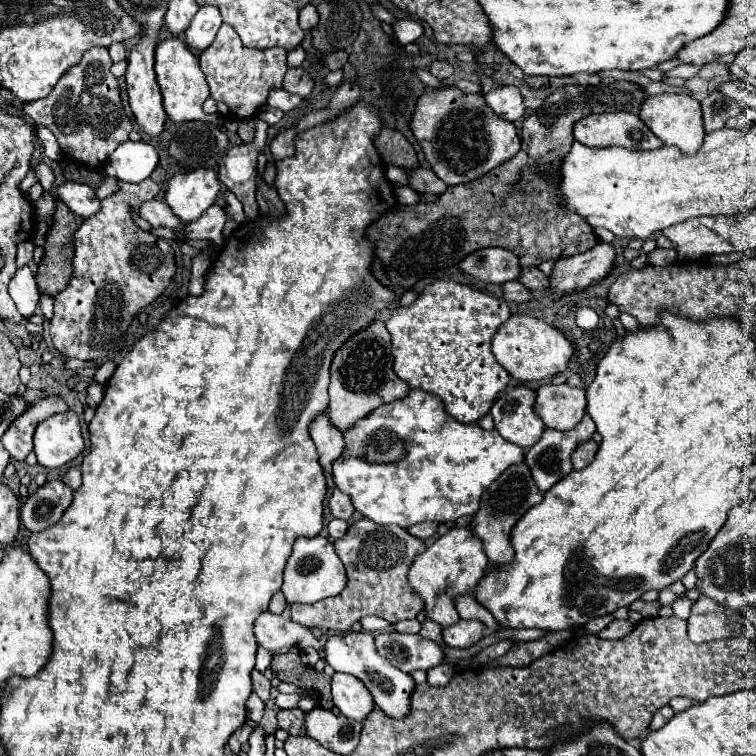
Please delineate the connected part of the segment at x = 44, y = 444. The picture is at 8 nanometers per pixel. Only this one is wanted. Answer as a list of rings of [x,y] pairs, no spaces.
[[[74,411],[42,421],[34,433],[34,453],[46,469],[60,469],[84,451],[80,419]]]

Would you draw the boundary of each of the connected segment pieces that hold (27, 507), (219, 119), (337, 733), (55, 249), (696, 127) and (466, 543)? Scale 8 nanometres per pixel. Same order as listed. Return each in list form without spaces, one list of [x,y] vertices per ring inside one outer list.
[[[52,479],[26,499],[20,511],[22,523],[30,531],[42,531],[58,521],[58,517],[68,509],[70,501],[72,489],[60,479]]]
[[[176,37],[164,39],[156,45],[156,79],[164,97],[164,109],[172,121],[210,121],[222,126],[225,123],[224,117],[219,113],[207,115],[202,111],[202,103],[210,97],[206,77],[200,69],[198,57],[188,49],[188,45]]]
[[[320,707],[306,713],[306,735],[338,755],[350,755],[356,749],[360,729],[362,723],[348,721],[344,715],[334,715]]]
[[[60,201],[56,203],[56,213],[54,213],[54,223],[50,233],[46,235],[44,243],[44,257],[38,263],[36,271],[36,283],[40,295],[56,297],[60,289],[64,289],[64,283],[68,283],[68,277],[72,273],[70,261],[74,253],[72,237],[74,231],[80,227],[82,217],[72,215],[70,209]]]
[[[664,93],[664,95],[648,97],[640,109],[640,117],[664,145],[674,145],[686,155],[694,155],[706,137],[700,103],[690,95],[676,95],[676,93],[668,95],[668,93]]]
[[[452,527],[440,539],[436,539],[434,545],[430,545],[414,559],[408,573],[408,581],[424,599],[426,615],[442,627],[450,627],[460,621],[452,597],[460,593],[470,593],[478,579],[484,575],[486,567],[488,557],[482,549],[482,541],[472,533],[472,527]]]

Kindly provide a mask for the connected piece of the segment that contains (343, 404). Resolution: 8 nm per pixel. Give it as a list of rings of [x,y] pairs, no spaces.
[[[376,319],[368,327],[354,333],[334,353],[334,359],[330,365],[328,415],[332,423],[342,431],[342,429],[348,429],[348,425],[354,425],[360,417],[364,417],[372,409],[386,405],[390,401],[396,401],[400,397],[406,397],[408,391],[410,387],[404,381],[400,381],[400,377],[392,369],[390,333],[386,325],[380,319]]]

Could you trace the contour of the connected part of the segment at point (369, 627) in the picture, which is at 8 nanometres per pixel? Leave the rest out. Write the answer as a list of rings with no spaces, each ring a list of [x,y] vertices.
[[[364,617],[364,619],[360,619],[360,623],[362,623],[364,631],[368,631],[368,633],[386,631],[392,627],[392,623],[388,623],[386,619],[380,619],[380,617]]]

